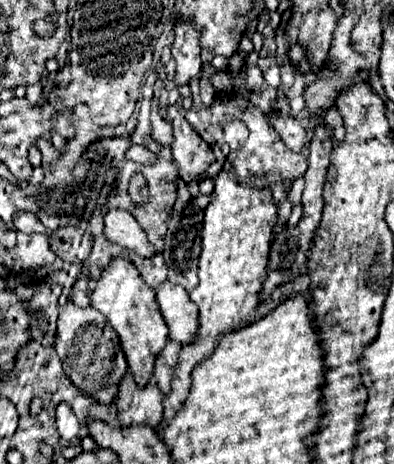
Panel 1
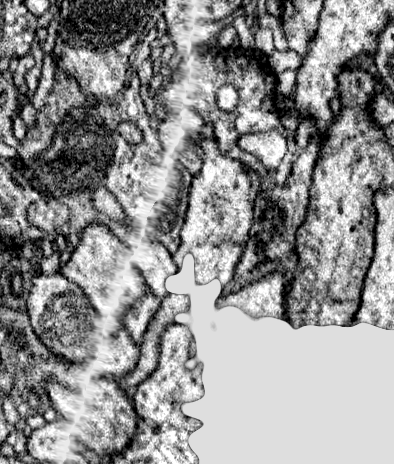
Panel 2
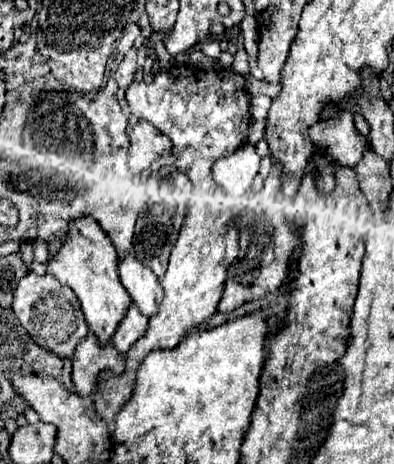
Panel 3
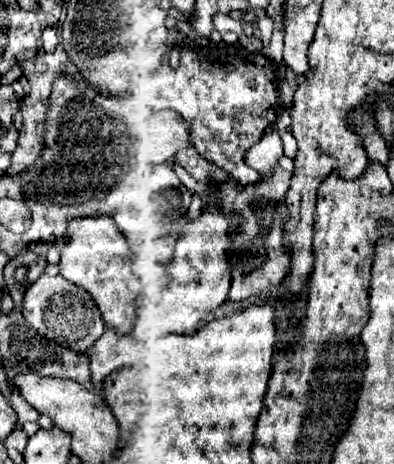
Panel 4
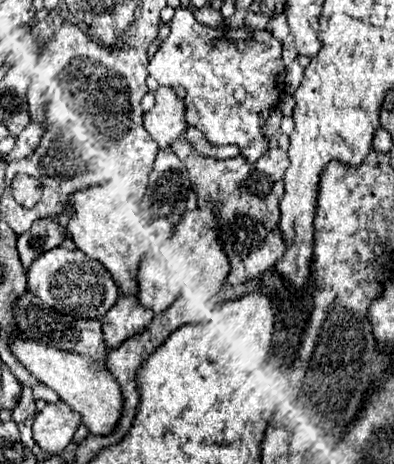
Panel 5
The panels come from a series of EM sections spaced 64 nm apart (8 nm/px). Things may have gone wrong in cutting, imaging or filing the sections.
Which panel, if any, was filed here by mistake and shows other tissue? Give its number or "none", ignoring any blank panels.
none

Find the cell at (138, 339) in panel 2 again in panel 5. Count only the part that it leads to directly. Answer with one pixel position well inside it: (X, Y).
(157, 290)

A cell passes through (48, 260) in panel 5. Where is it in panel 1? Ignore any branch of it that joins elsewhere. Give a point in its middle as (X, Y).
(91, 353)

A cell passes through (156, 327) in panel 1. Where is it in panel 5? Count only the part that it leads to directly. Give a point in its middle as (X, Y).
(105, 227)

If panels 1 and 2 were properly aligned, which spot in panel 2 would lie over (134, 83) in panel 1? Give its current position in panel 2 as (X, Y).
(124, 60)

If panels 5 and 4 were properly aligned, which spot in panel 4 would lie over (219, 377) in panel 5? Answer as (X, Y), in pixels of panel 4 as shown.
(205, 385)

